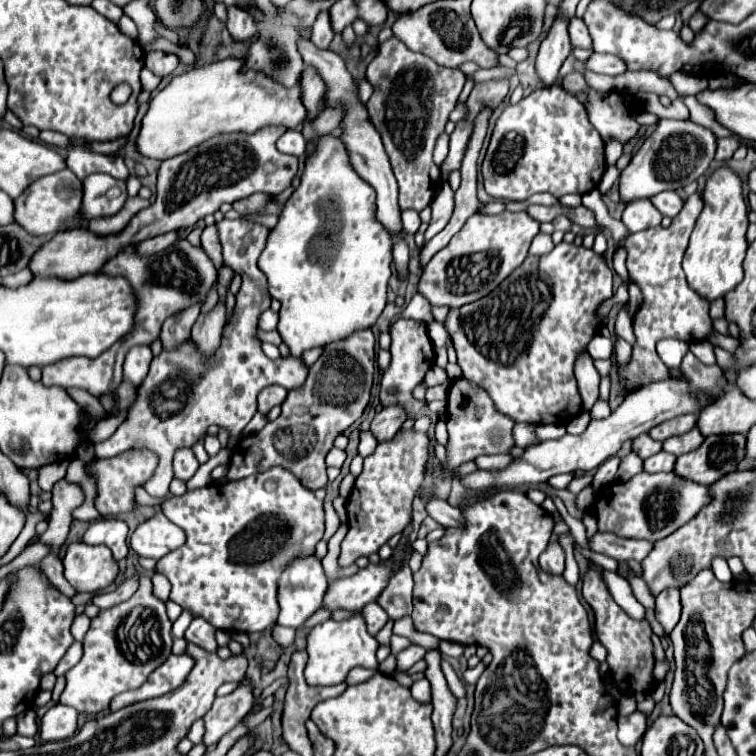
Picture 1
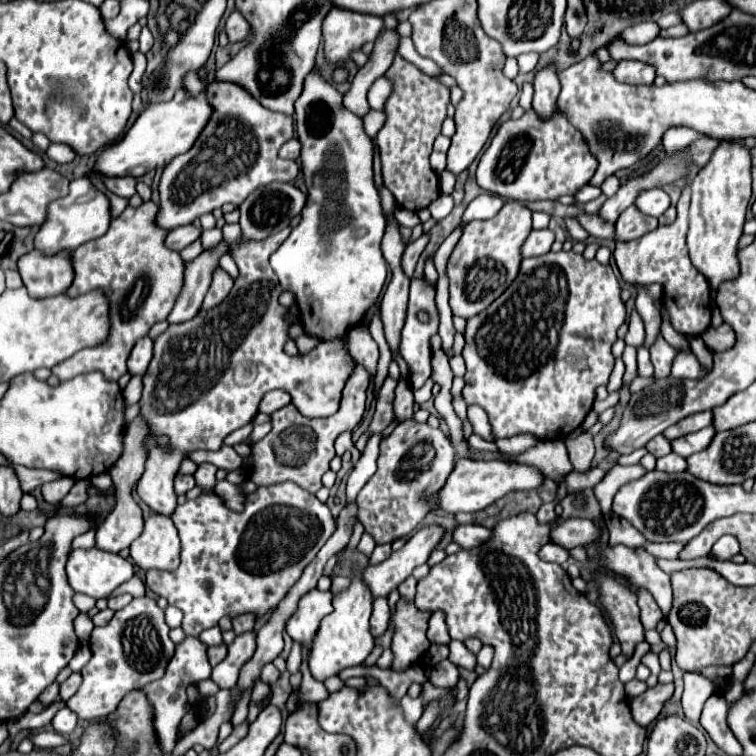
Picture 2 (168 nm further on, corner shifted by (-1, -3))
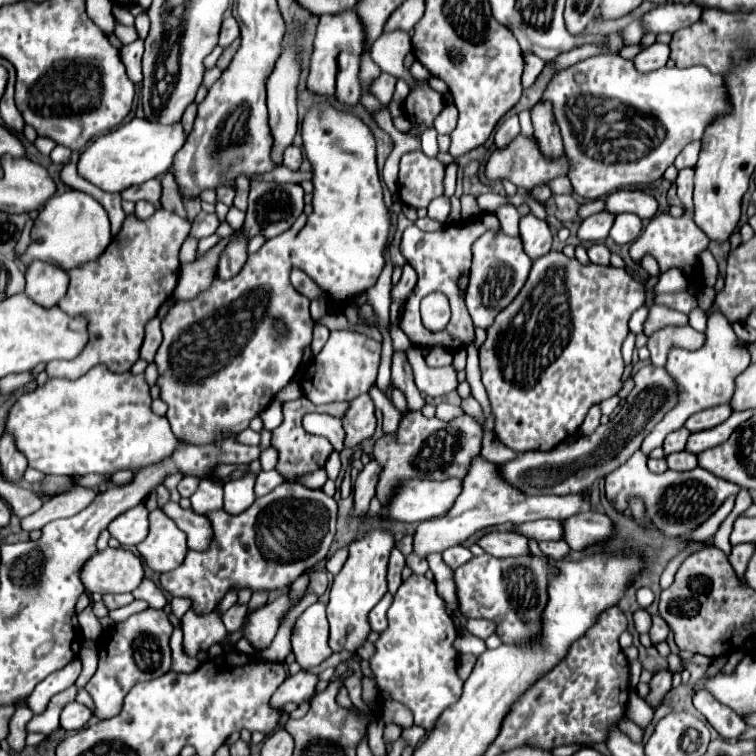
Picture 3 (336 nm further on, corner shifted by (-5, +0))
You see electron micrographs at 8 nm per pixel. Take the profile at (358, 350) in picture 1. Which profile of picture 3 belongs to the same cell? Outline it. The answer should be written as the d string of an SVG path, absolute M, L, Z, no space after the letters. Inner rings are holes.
M298 398L298 400L292 400L292 402L284 402L284 422L272 430L272 448L278 450L278 462L276 462L276 472L282 474L288 482L294 482L298 478L304 478L306 474L310 472L316 472L320 468L326 466L326 460L330 456L330 452L334 450L332 444L322 438L322 436L314 436L314 434L308 434L304 428L302 428L302 416L308 414L308 412L326 412L330 416L336 416L336 418L344 418L346 410L348 410L350 402L340 402L340 404L326 404L326 406L314 406L314 404L306 404L306 398Z

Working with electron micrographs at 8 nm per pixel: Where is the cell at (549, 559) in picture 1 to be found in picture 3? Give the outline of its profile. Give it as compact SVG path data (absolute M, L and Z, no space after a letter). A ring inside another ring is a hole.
M564 540L558 542L540 542L540 550L544 556L552 560L564 560L570 554L570 546L566 546Z

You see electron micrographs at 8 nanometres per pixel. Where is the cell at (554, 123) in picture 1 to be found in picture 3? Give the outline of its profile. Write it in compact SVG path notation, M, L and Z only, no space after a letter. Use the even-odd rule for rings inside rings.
M522 132L504 148L496 148L486 166L484 166L484 174L488 180L510 180L514 186L524 188L524 190L532 190L536 186L546 186L548 182L552 182L554 178L560 176L568 176L570 172L570 158L566 158L566 154L562 158L556 158L556 162L550 162L552 158L546 158L538 146L536 138L528 138Z

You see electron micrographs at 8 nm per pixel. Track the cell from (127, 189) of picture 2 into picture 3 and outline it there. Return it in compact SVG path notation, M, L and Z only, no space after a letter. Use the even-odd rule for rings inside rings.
M154 178L150 182L144 182L142 186L130 186L130 190L122 192L122 200L130 200L130 202L138 202L138 200L150 200L158 206L158 198L160 198L160 180Z

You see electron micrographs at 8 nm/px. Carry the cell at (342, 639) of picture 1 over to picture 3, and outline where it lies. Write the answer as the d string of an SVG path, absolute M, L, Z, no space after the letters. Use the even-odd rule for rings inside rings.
M372 528L364 538L350 544L350 554L340 570L334 576L330 586L330 602L326 608L328 622L330 622L330 648L332 652L358 652L362 644L368 640L370 624L368 614L372 606L386 594L386 564L390 558L390 550L394 548L394 538L386 528Z

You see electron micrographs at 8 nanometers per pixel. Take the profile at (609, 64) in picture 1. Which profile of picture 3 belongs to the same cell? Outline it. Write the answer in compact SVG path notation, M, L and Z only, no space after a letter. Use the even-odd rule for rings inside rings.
M654 42L652 46L644 48L644 50L634 58L634 66L636 66L636 70L642 72L642 74L654 72L654 70L666 66L668 54L670 54L670 48L668 48L666 44Z

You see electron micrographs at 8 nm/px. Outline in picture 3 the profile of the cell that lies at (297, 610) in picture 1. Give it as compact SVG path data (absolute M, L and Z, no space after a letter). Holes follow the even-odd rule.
M322 602L306 608L296 620L292 628L292 652L304 670L322 664L332 654L328 646L326 606Z

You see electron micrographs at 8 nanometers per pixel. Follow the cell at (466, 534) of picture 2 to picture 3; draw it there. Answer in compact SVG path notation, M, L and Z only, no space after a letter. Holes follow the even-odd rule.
M490 532L478 538L476 542L484 552L496 558L520 556L528 552L528 540L516 532Z

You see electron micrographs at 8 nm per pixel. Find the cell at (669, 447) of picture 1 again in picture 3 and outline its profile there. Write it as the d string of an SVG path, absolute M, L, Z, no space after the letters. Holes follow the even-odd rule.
M752 410L734 412L726 422L722 422L722 424L718 424L714 428L690 434L690 438L686 442L686 450L692 452L692 454L700 454L702 450L708 450L708 448L714 448L714 446L726 442L730 438L730 434L736 430L736 426L742 424L744 420L748 420L750 416L752 416Z

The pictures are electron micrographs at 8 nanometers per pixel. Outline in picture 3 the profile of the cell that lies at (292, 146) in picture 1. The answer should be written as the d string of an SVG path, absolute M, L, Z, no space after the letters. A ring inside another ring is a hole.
M288 146L284 154L284 166L288 166L290 170L298 170L300 162L302 162L302 150L298 146Z

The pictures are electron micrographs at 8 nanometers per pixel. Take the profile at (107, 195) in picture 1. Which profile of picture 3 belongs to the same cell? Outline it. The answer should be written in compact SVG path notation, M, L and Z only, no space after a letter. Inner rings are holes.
M66 190L50 198L46 206L40 210L38 218L34 220L32 244L22 256L22 266L28 266L32 260L42 260L62 270L70 270L78 264L96 260L106 250L110 240L112 240L110 222L102 204L98 204L86 192Z

